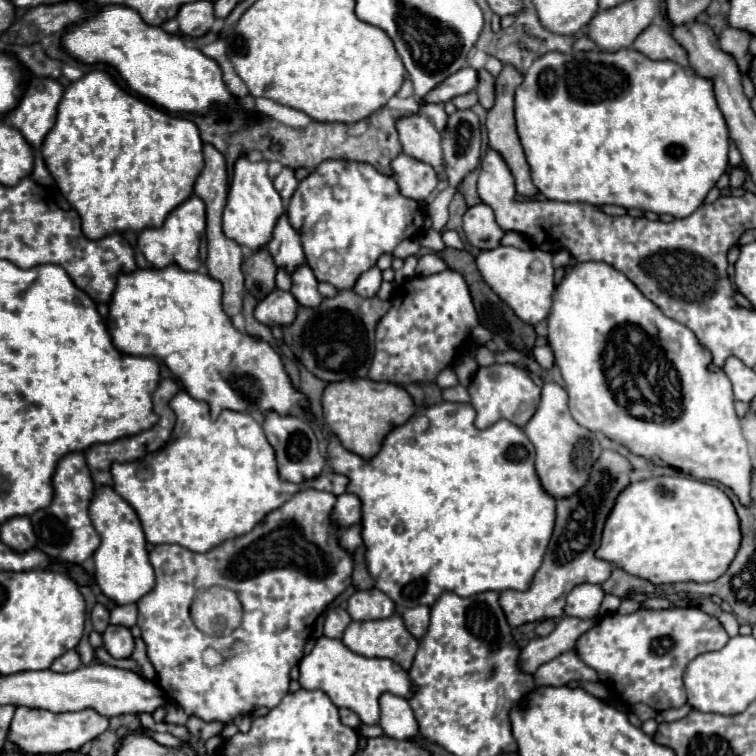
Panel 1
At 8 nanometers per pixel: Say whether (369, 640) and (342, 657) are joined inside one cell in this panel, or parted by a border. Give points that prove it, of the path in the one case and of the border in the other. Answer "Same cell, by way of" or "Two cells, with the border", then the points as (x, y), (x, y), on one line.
Two cells, with the border (342, 639), (346, 648), (360, 656), (390, 659), (408, 671)

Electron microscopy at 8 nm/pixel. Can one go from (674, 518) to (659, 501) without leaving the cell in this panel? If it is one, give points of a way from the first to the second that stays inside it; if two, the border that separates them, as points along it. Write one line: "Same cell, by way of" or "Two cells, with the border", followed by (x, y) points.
Same cell, by way of (670, 508)

